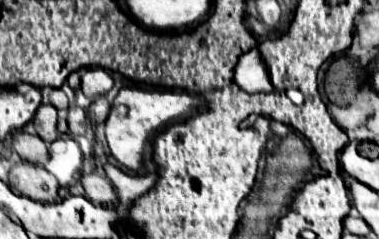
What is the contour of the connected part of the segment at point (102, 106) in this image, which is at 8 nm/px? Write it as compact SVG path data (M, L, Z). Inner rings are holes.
M97 96L97 98L93 100L91 108L89 108L89 114L93 116L95 124L101 124L101 122L105 122L105 118L107 118L109 110L111 110L111 104L109 104L109 100L107 100L105 96Z

